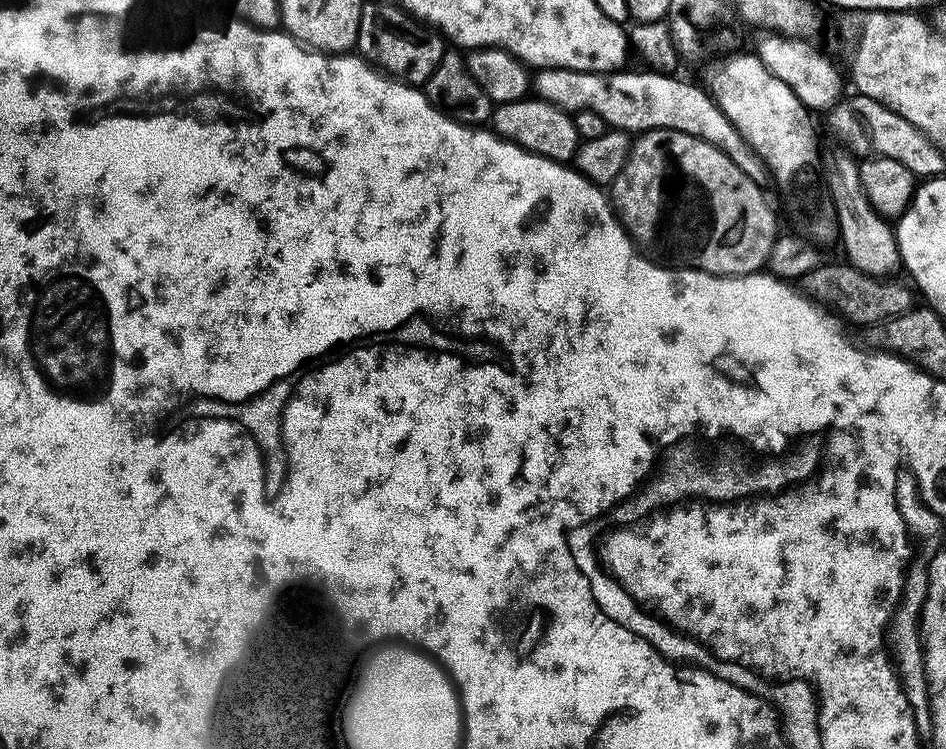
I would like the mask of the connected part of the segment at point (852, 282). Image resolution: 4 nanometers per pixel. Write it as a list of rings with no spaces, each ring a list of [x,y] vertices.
[[[824,262],[803,275],[802,288],[811,299],[835,310],[845,321],[853,320],[856,324],[880,326],[885,320],[893,320],[896,316],[912,311],[914,307],[913,289],[907,283],[904,285],[902,281],[896,279],[900,278],[871,276],[847,262],[841,264]]]

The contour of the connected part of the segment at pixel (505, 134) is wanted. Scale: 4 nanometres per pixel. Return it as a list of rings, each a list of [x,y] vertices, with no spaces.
[[[525,98],[495,105],[490,128],[502,139],[516,144],[519,148],[525,148],[528,152],[545,156],[547,160],[575,161],[576,152],[582,143],[572,116],[558,105],[539,98]]]

